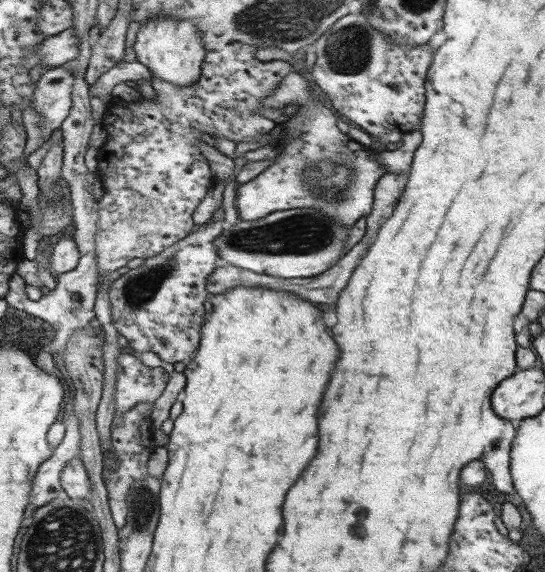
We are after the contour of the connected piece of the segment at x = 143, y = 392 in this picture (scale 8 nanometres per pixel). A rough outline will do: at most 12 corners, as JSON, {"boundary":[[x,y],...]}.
{"boundary":[[124,351],[116,365],[116,413],[151,405],[171,375]]}

